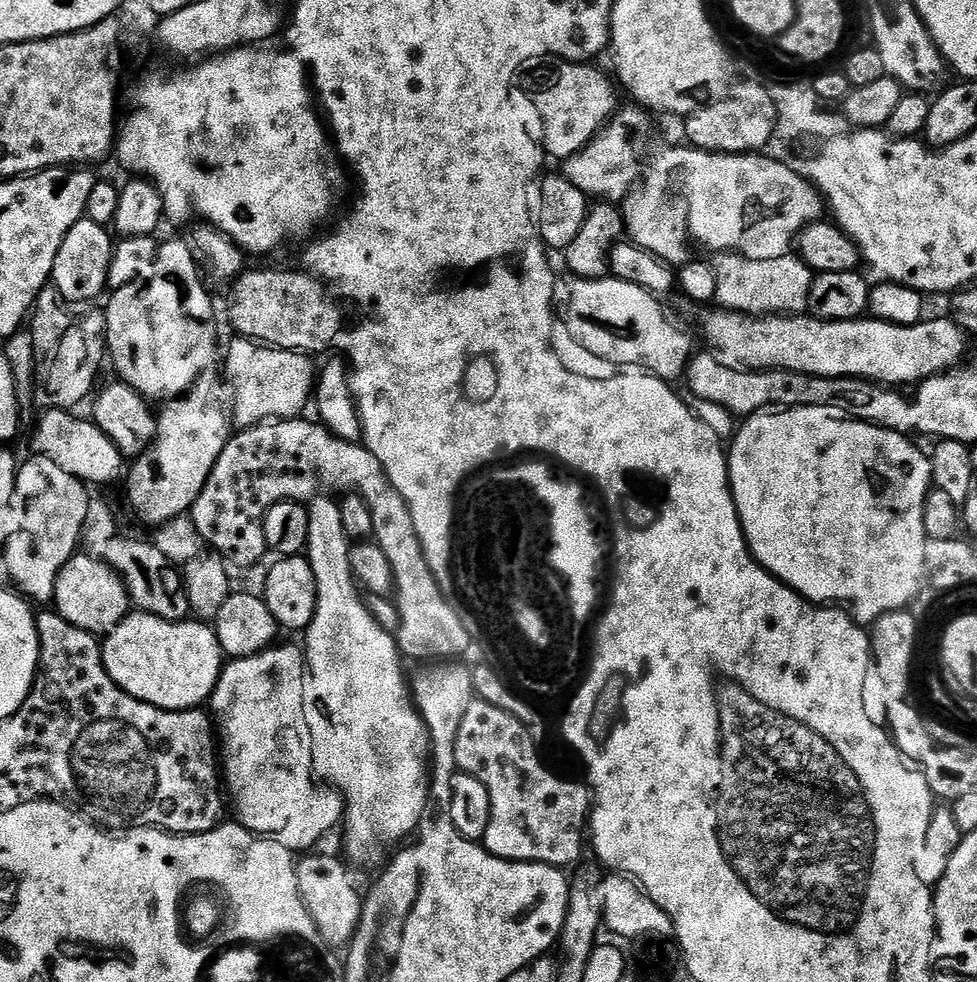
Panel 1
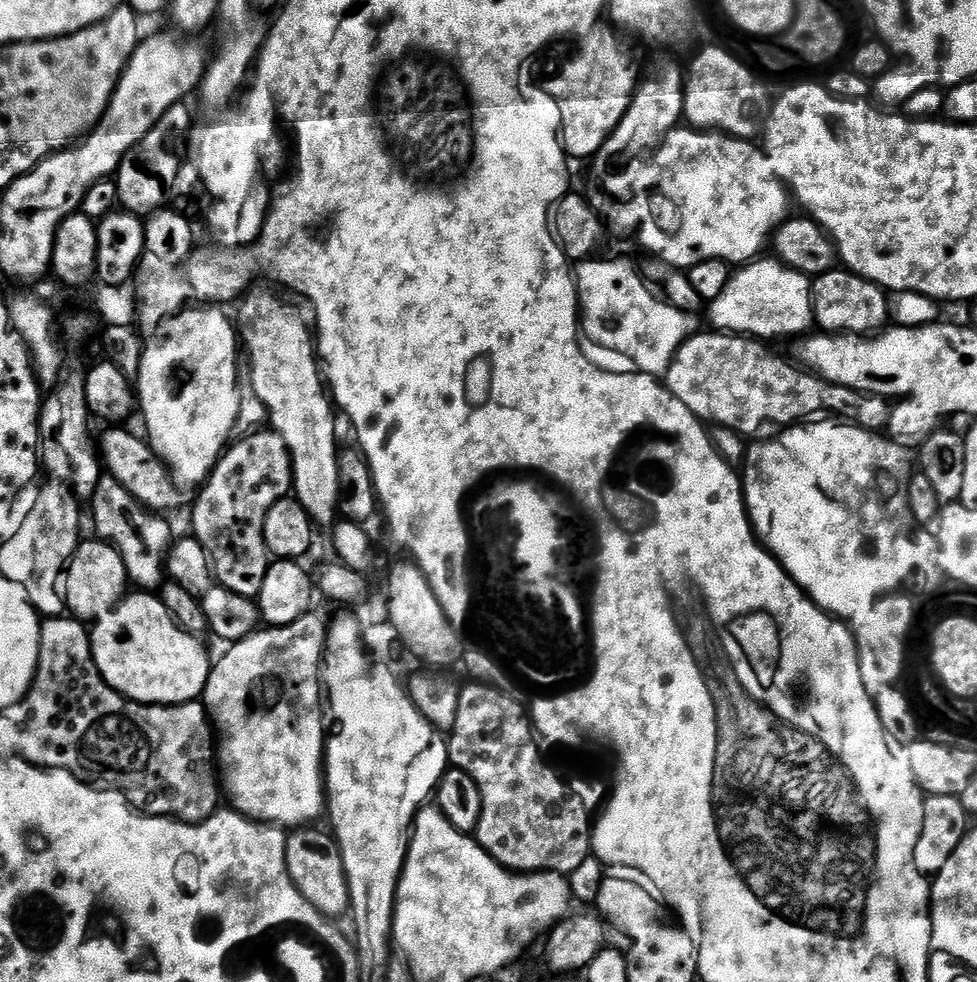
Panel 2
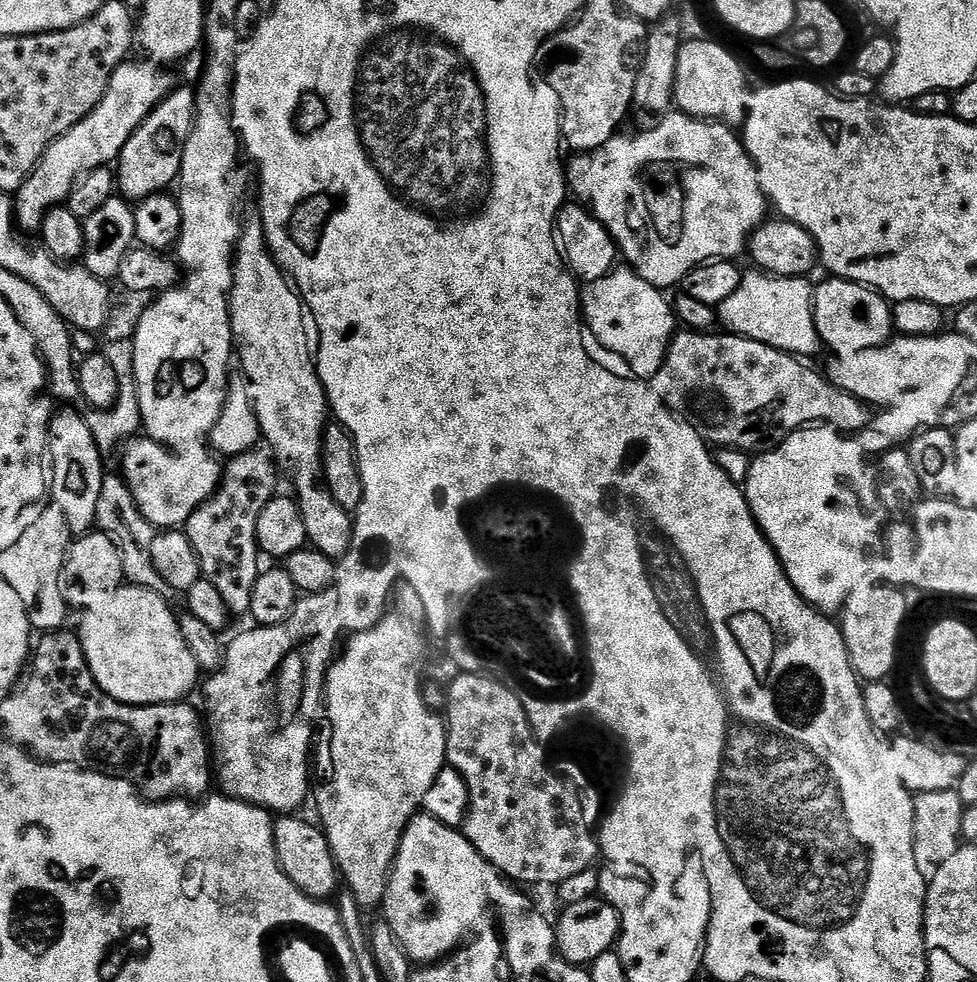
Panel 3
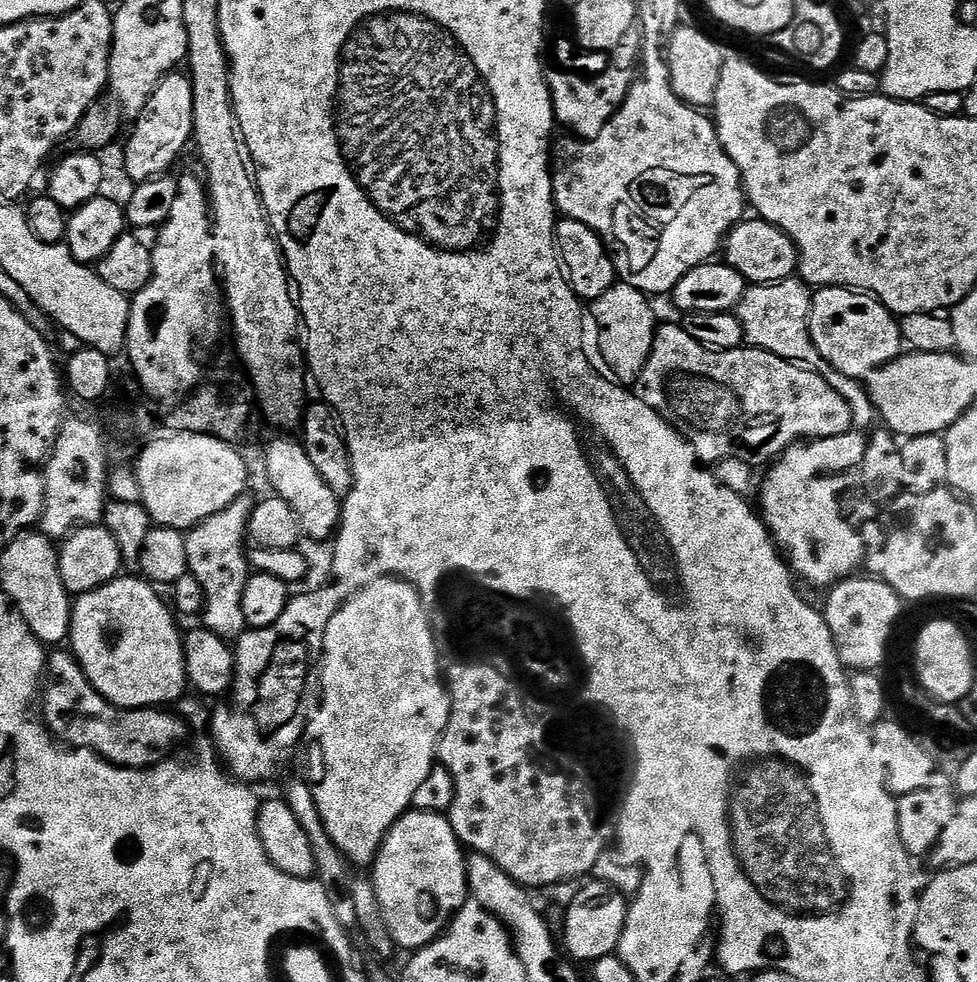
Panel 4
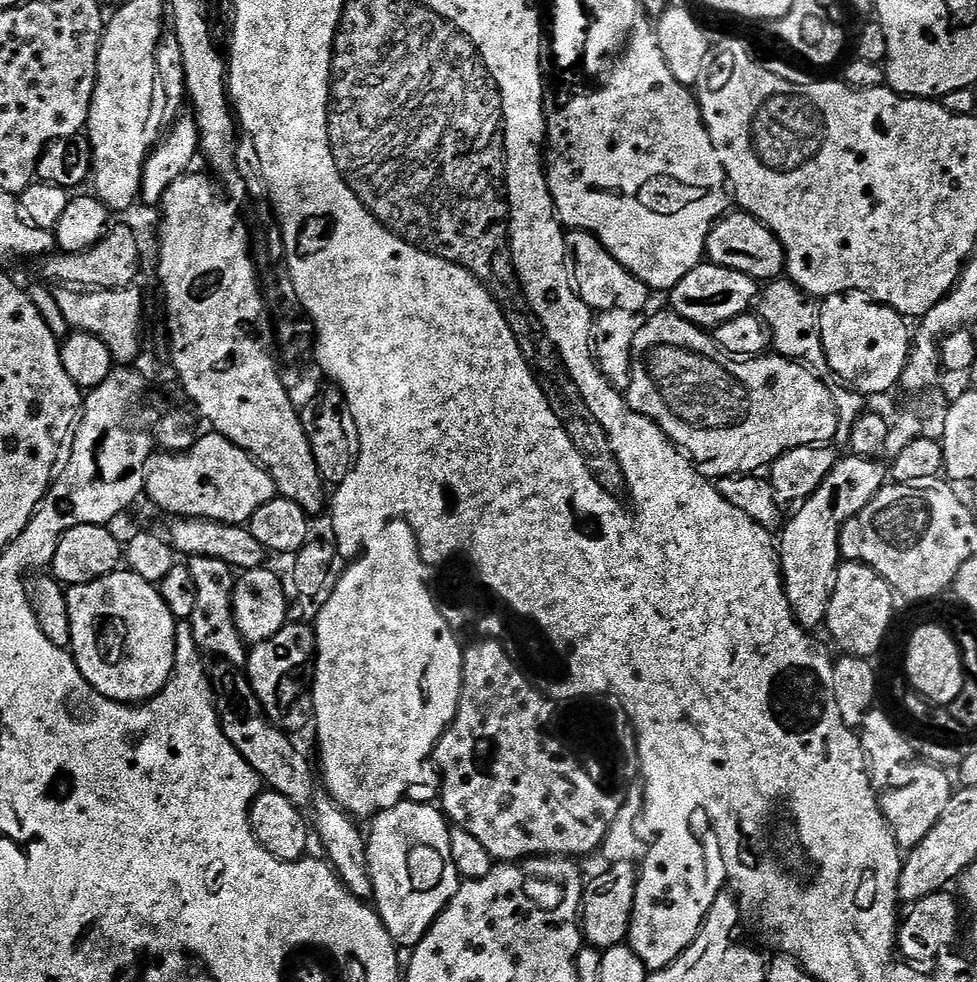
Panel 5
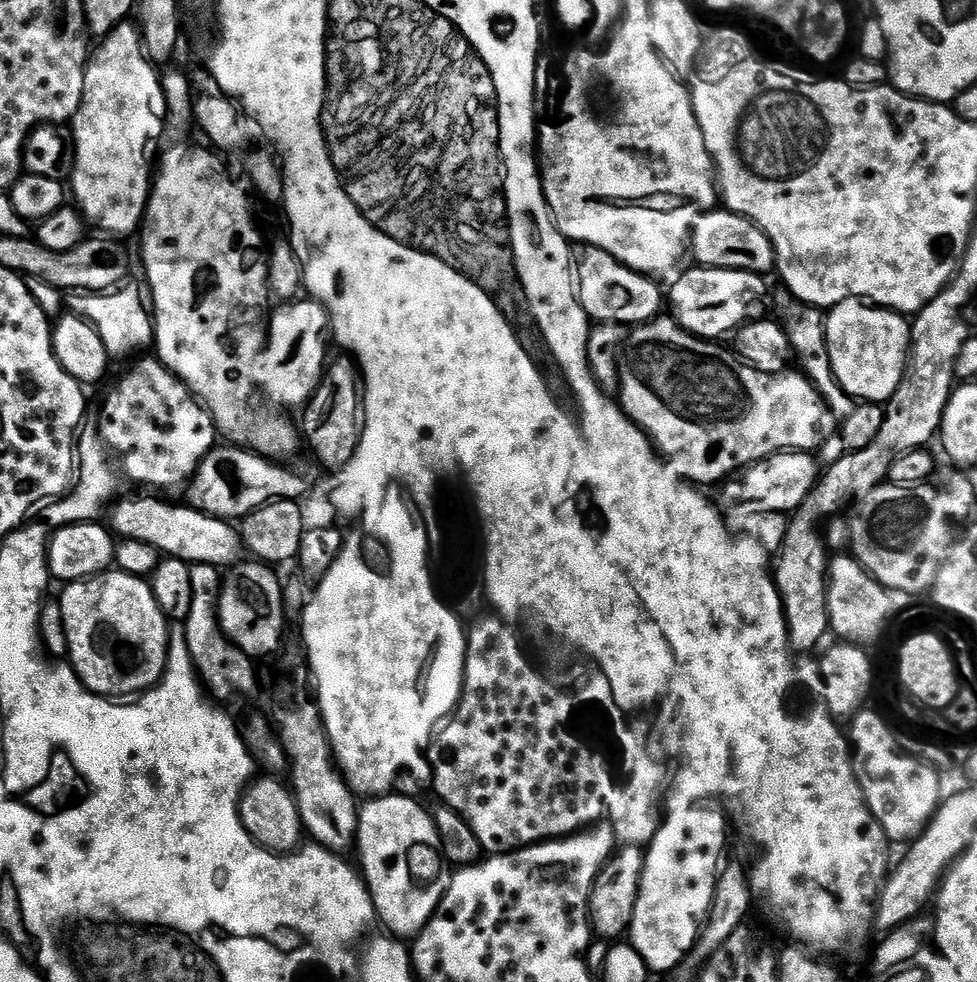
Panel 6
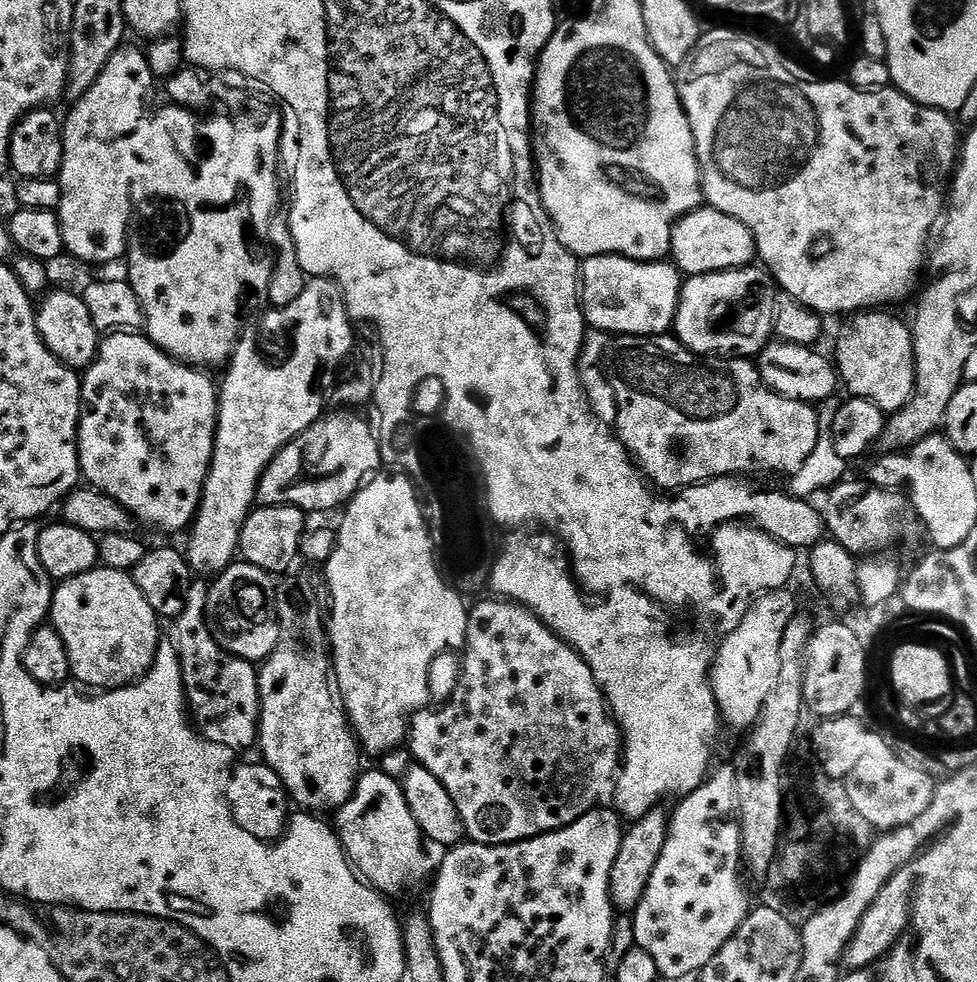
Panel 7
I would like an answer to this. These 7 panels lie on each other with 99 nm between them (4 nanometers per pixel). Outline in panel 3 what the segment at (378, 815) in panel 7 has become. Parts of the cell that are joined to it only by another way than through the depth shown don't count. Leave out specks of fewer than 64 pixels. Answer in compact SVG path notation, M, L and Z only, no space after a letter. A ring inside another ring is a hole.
M427 814L413 816L404 828L404 837L400 840L396 860L392 863L392 875L388 877L388 893L384 895L382 905L383 919L394 930L409 960L420 966L439 962L451 956L473 935L471 932L483 918L485 908L488 908L488 872L490 873L489 865L464 837L463 831L446 826Z

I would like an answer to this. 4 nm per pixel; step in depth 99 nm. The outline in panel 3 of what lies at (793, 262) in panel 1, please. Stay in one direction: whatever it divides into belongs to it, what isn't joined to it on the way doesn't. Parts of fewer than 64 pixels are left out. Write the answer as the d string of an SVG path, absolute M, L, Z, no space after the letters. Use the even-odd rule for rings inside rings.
M752 270L752 273L741 275L738 290L718 306L719 323L729 333L744 336L747 340L762 342L779 352L789 353L797 358L809 358L822 348L822 341L816 329L816 319L812 313L813 285L807 279L798 276L769 276L767 272Z

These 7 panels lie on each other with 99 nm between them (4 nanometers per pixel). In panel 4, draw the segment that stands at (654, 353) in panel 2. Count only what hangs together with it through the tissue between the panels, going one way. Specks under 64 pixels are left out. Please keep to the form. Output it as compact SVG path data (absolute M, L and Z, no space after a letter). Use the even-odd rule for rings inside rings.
M617 282L606 289L596 301L596 316L600 320L604 356L609 356L615 371L618 371L620 376L623 376L625 380L630 380L630 374L622 374L622 372L632 372L632 374L636 372L638 364L636 364L636 358L632 358L634 354L644 356L644 352L646 352L646 358L650 358L650 350L656 337L658 319L656 320L651 306L648 305L649 297L629 284ZM624 360L628 364L624 364Z

